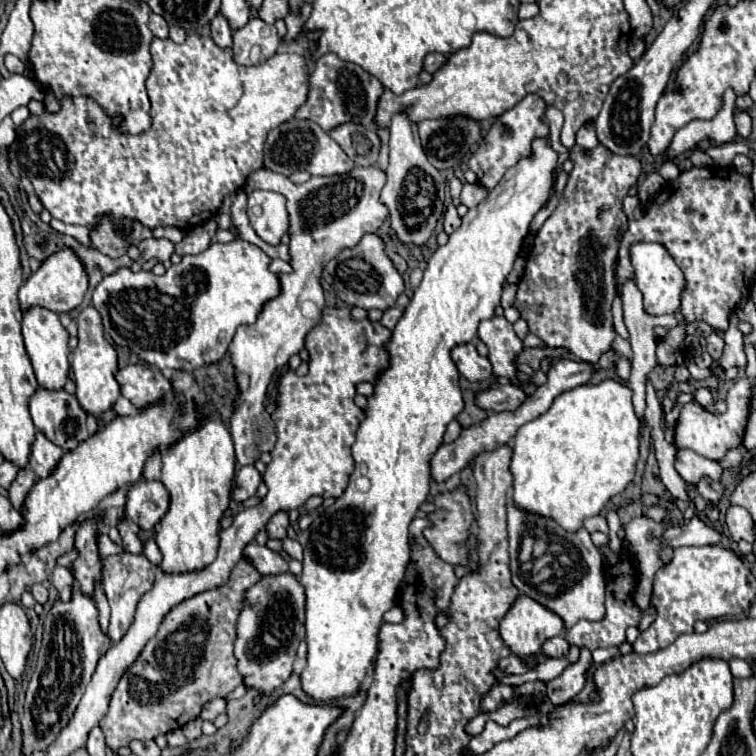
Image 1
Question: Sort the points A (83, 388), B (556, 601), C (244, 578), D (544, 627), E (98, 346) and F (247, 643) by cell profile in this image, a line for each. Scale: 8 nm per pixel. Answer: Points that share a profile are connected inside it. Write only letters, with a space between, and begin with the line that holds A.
A E
B
C
D
F

